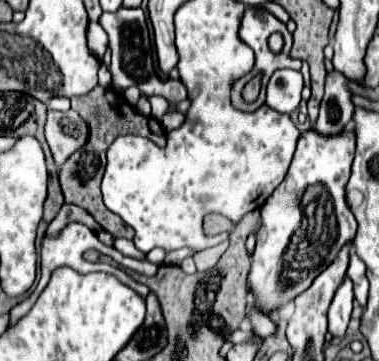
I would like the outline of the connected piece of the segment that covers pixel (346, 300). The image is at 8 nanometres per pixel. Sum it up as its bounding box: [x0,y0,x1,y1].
[329,277,355,337]

